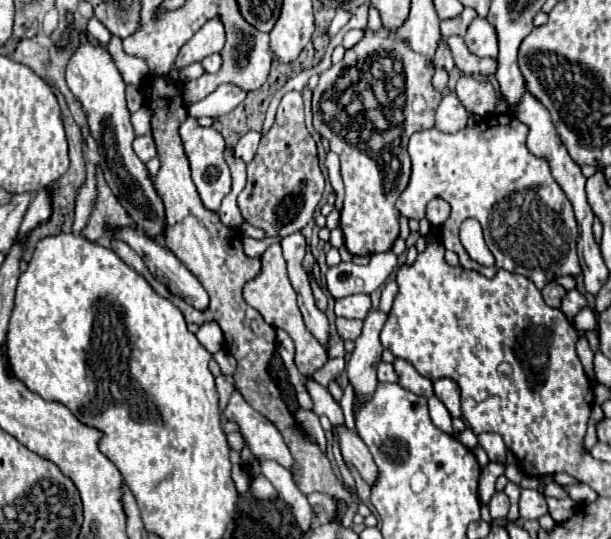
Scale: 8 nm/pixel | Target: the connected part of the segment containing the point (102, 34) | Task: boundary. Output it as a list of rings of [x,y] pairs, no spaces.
[[[96,17],[88,19],[88,33],[94,35],[94,37],[96,37],[100,43],[104,43],[104,45],[110,43],[110,31],[108,31]]]

